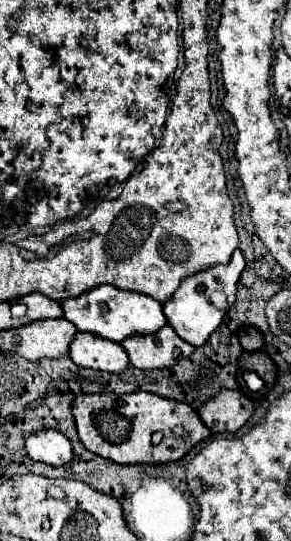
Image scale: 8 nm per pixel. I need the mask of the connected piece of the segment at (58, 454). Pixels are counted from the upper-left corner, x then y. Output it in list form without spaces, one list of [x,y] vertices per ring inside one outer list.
[[[43,430],[25,438],[25,450],[29,458],[49,466],[65,466],[75,456],[71,442],[57,430]]]

